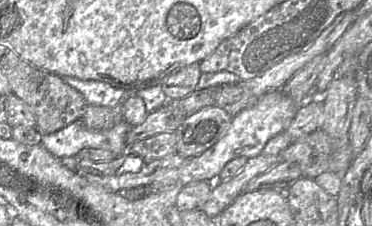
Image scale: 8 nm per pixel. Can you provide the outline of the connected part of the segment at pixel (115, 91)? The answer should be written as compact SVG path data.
M60 76L68 85L79 91L88 105L115 106L126 90L116 88L98 80L82 80L71 76Z

